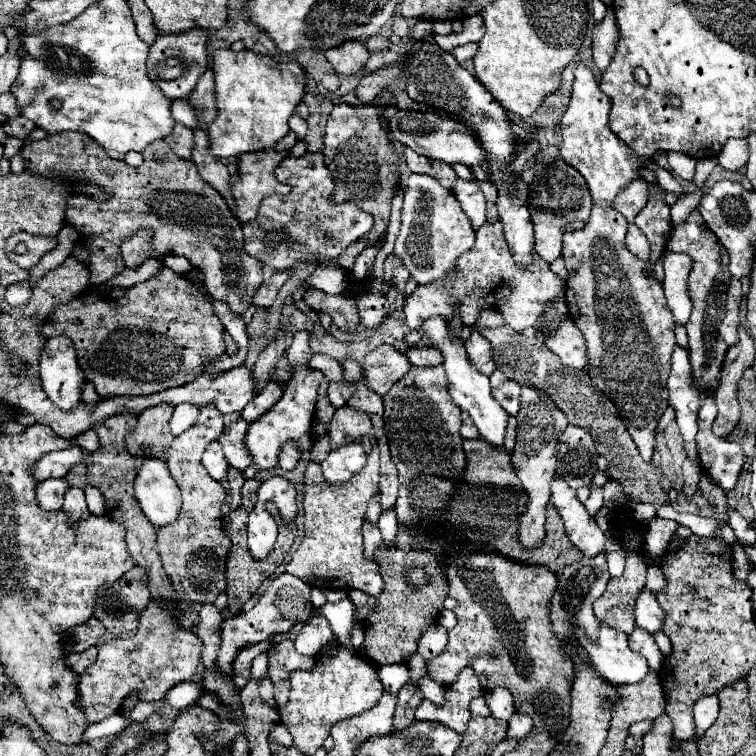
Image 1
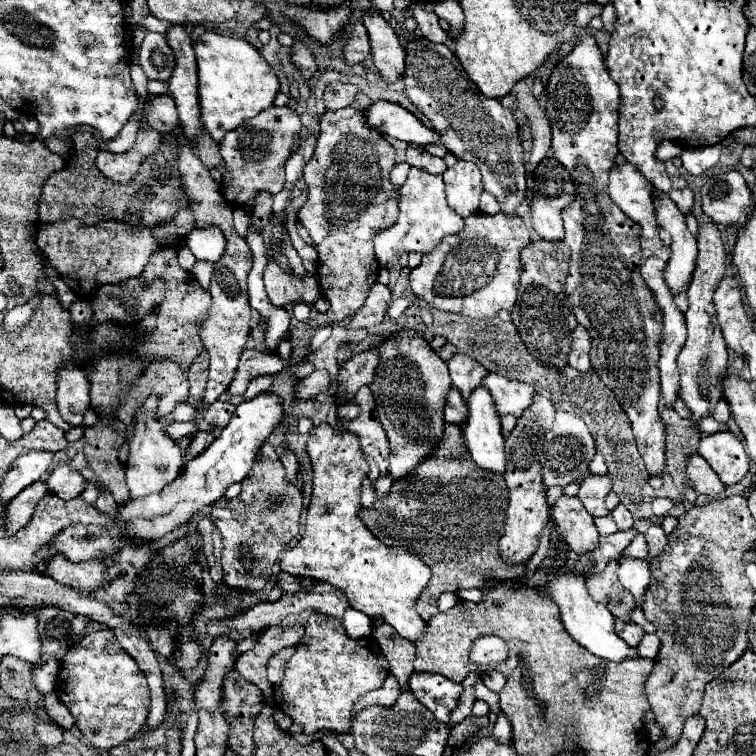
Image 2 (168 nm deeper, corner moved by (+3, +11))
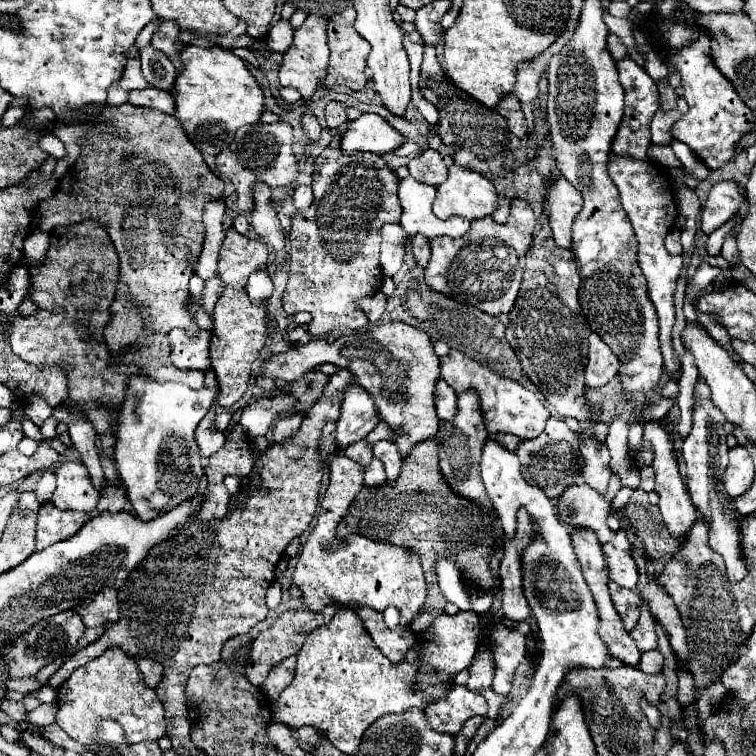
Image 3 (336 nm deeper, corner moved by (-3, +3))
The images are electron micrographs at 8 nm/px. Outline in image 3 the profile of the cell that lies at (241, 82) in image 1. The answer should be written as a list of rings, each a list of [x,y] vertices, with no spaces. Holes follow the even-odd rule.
[[[188,45],[180,57],[184,63],[184,73],[180,73],[174,87],[176,117],[198,149],[218,155],[232,143],[238,127],[260,121],[266,103],[264,91],[246,67],[244,59],[234,55],[230,49]]]

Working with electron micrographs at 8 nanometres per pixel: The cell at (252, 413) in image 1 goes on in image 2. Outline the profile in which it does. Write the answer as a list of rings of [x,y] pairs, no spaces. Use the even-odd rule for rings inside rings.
[[[260,375],[260,377],[256,377],[254,381],[250,381],[250,385],[248,385],[244,397],[246,397],[246,399],[254,399],[256,395],[266,393],[266,391],[270,389],[270,385],[272,385],[272,377],[268,377],[268,375]]]

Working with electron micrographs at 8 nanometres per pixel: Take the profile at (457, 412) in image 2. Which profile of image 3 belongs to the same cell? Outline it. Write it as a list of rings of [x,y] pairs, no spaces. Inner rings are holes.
[[[440,379],[436,385],[436,413],[438,413],[440,421],[452,421],[456,417],[454,415],[454,413],[458,413],[456,401],[458,401],[456,391],[444,379]]]

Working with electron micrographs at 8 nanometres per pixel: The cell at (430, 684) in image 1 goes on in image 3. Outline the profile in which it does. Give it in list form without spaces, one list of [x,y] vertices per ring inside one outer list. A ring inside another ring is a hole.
[[[452,685],[452,689],[424,707],[428,723],[434,731],[455,735],[462,724],[474,715],[486,715],[488,705],[480,693],[470,691],[466,685]]]

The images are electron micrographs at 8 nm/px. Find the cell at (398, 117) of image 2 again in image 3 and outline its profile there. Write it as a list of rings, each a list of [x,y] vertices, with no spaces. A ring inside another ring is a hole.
[[[376,113],[360,115],[342,135],[342,151],[346,151],[346,155],[356,151],[372,151],[382,155],[402,147],[404,143],[406,137]]]

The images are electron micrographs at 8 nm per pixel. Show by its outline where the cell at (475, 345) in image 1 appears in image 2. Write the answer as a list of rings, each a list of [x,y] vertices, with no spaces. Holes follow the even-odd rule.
[[[454,355],[448,361],[448,371],[450,371],[450,379],[452,385],[462,393],[462,399],[468,401],[468,393],[472,393],[472,389],[476,389],[484,375],[488,373],[484,367],[480,367],[474,359],[470,359],[468,355]]]

